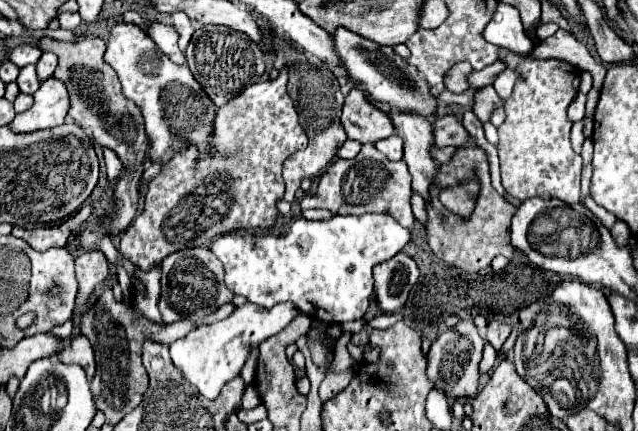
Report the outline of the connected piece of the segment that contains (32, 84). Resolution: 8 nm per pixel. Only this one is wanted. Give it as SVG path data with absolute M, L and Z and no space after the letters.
M29 65L29 67L21 69L21 73L17 77L17 85L23 93L29 93L29 95L33 95L39 89L39 79L35 75L35 65Z

